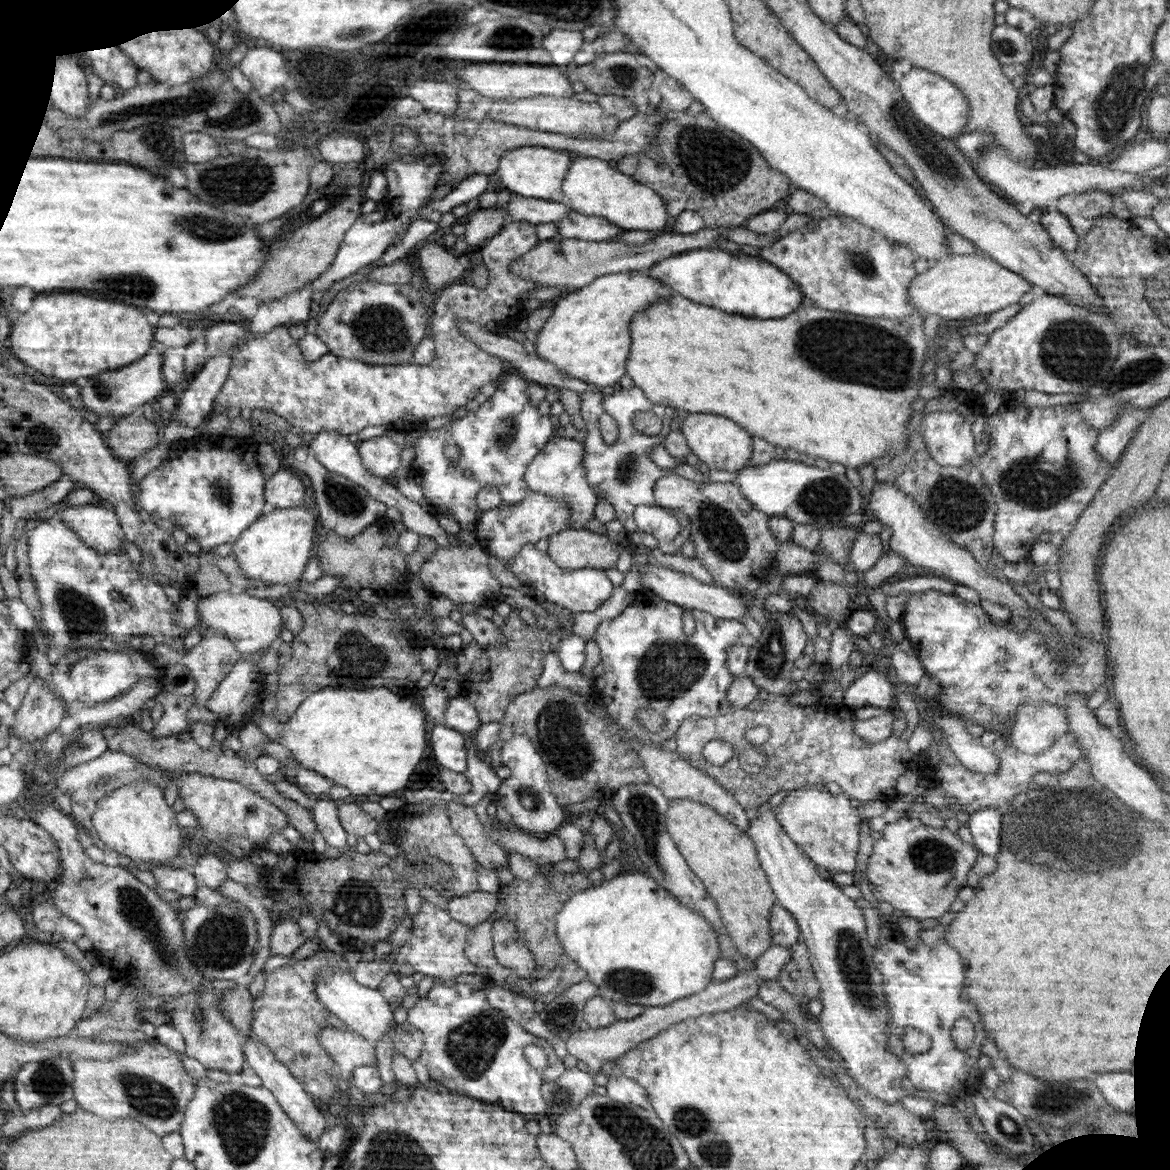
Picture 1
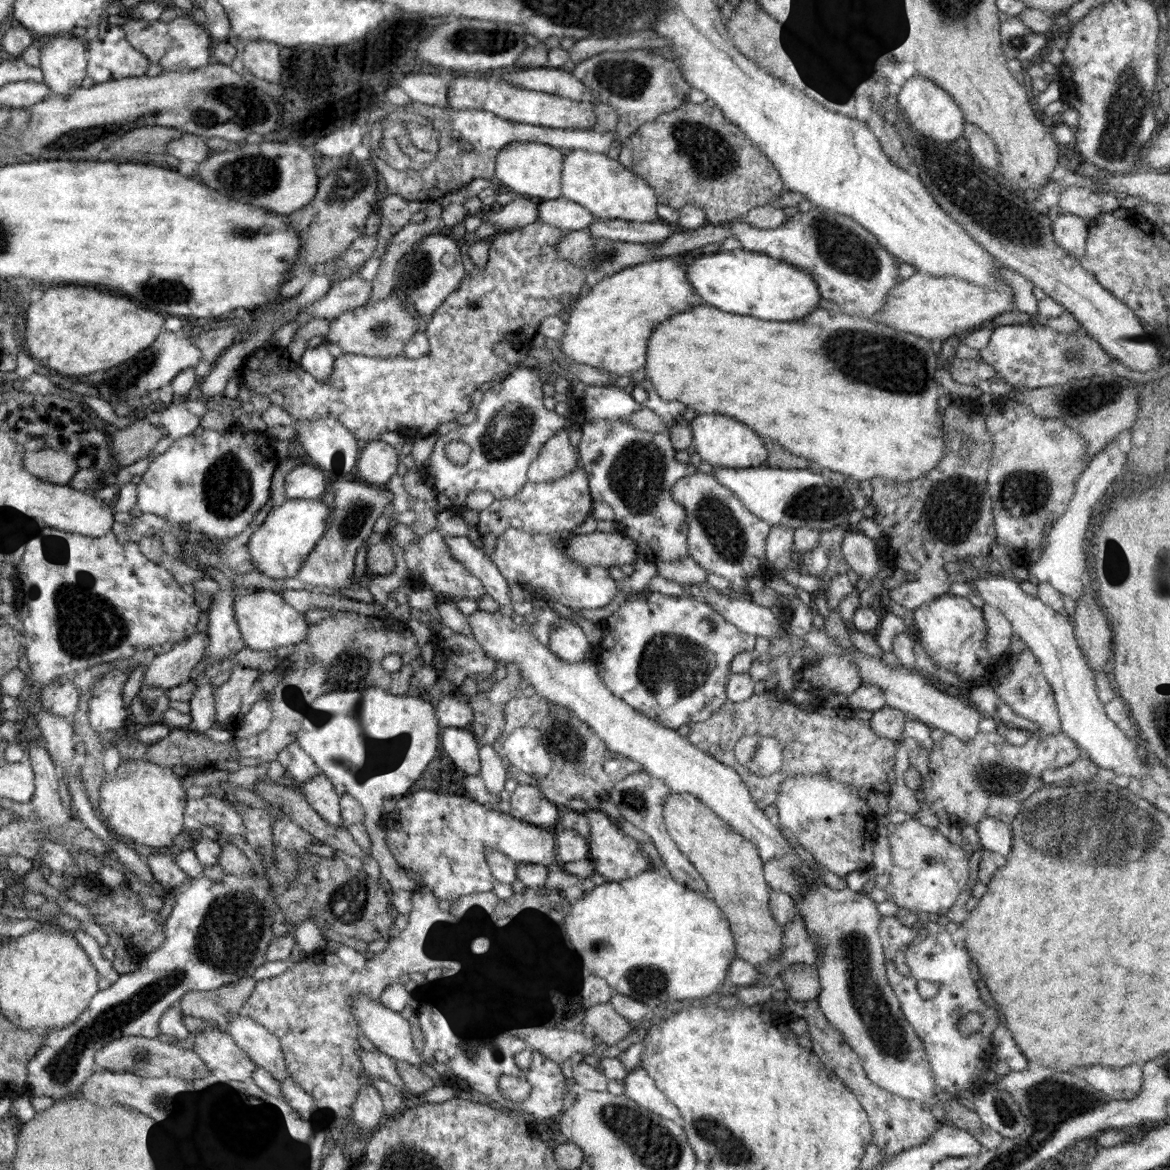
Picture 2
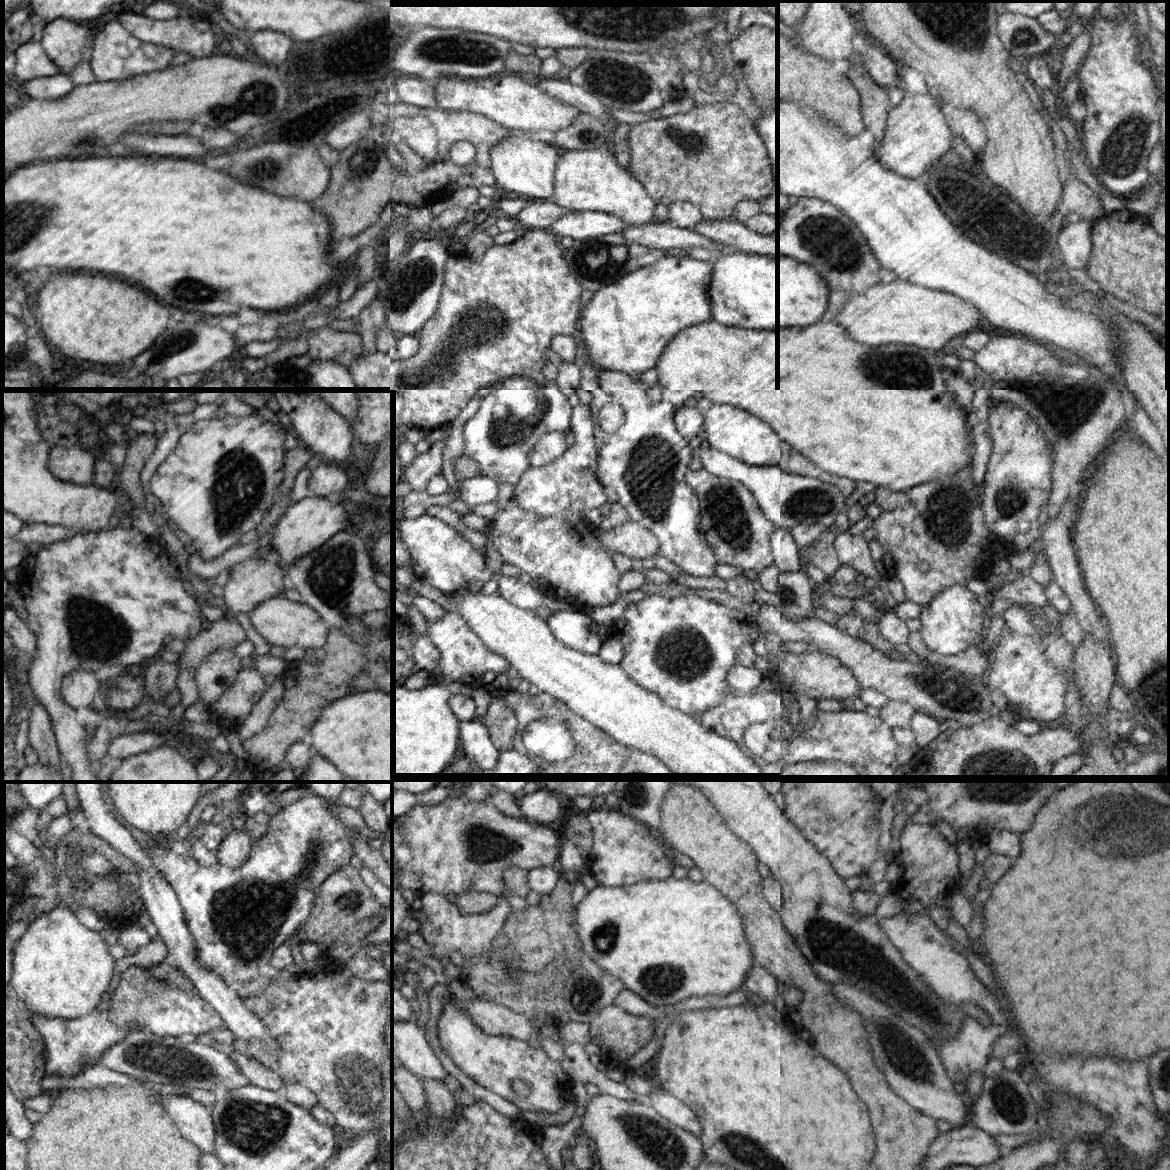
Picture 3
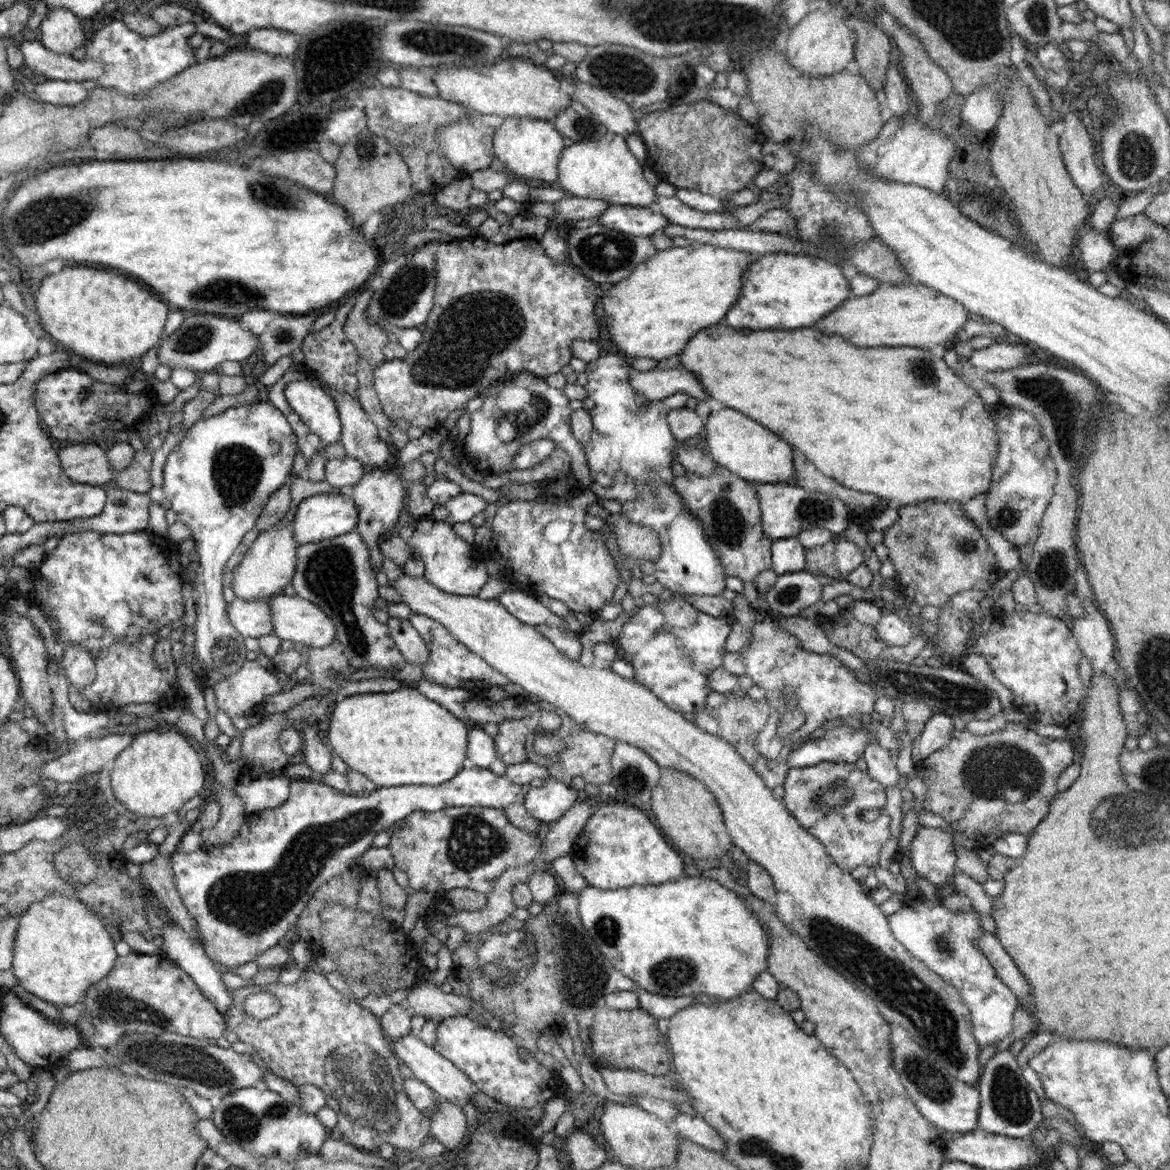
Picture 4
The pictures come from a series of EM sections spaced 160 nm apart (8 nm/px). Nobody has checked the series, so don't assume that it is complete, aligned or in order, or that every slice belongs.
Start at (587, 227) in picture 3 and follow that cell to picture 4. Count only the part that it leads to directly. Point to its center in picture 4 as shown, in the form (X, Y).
(635, 220)

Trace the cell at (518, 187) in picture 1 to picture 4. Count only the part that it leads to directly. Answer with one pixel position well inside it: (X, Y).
(530, 147)

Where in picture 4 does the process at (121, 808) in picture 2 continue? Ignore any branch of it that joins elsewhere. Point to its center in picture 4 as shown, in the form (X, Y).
(158, 772)

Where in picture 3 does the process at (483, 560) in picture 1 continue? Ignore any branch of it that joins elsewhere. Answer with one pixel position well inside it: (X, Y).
(441, 557)

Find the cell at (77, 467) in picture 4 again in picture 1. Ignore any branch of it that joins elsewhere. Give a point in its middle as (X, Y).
(22, 475)

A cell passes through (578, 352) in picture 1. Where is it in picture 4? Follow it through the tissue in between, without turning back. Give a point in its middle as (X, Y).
(652, 314)

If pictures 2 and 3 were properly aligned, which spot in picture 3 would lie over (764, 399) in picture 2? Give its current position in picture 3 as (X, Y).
(769, 392)

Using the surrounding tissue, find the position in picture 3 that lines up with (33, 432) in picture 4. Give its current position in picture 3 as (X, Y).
(36, 435)

